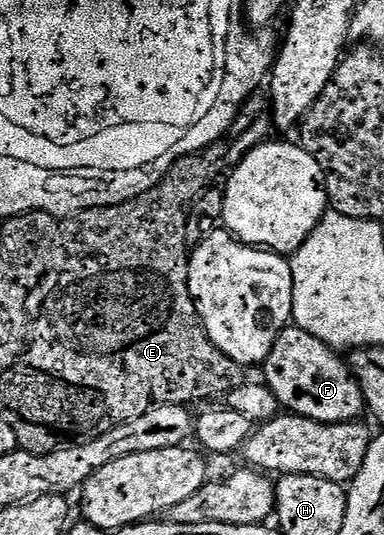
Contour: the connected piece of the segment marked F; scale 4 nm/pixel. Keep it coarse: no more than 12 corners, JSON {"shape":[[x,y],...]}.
{"shape":[[295,326],[264,359],[262,380],[289,413],[359,421],[349,361]]}

